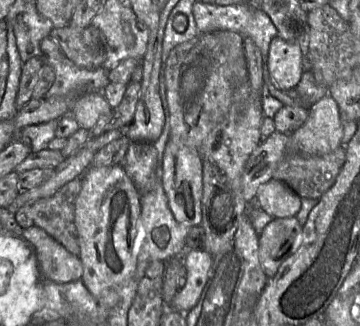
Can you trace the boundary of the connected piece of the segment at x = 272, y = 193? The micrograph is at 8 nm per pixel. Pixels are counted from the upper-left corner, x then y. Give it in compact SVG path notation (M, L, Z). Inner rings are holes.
M271 179L256 195L257 206L274 218L294 217L301 207L301 198L283 181Z

